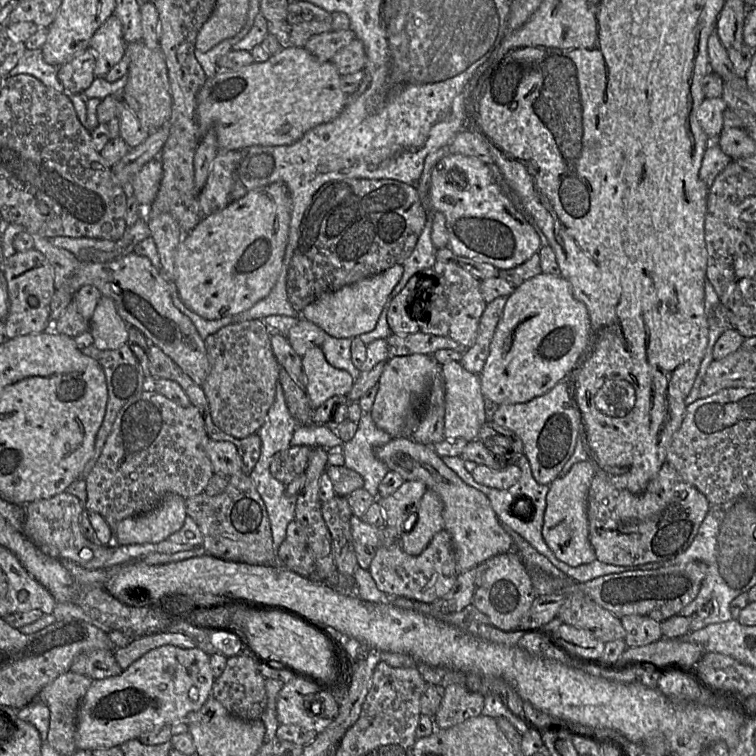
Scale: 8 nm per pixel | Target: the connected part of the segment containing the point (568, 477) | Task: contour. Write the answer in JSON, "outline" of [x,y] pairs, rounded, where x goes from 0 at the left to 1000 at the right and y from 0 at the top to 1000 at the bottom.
{"outline":[[[782,607],[766,610],[749,628],[741,628],[726,640],[717,709],[734,735],[754,749],[779,746],[788,741],[786,725],[779,714],[776,681],[778,649],[787,626]]]}

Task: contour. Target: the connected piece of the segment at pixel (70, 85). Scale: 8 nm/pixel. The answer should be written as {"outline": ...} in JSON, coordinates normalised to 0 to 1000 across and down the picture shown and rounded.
{"outline":[[[116,62],[77,90],[77,104],[90,123],[111,123],[126,104],[126,86],[126,71]]]}

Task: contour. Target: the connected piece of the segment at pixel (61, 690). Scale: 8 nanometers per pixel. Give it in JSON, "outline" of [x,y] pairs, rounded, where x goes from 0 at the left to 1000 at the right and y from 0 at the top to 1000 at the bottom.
{"outline":[[[93,886],[58,909],[48,922],[66,939],[61,981],[75,996],[91,999],[102,992],[99,968],[103,939],[123,901]]]}

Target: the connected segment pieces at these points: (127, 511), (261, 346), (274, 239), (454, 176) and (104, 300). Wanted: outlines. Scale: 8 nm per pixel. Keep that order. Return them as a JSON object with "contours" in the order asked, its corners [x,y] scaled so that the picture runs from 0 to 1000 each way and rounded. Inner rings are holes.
{"contours":[[[[193,516],[180,525],[176,525],[155,548],[148,563],[148,569],[142,578],[139,589],[135,594],[134,602],[131,603],[119,626],[111,632],[115,649],[114,663],[111,665],[112,673],[132,680],[143,690],[148,700],[152,701],[155,694],[164,687],[200,676],[221,653],[230,652],[238,655],[243,660],[247,660],[270,652],[278,634],[284,628],[272,595],[276,581],[278,579],[271,566],[270,552],[267,546],[255,536],[250,538],[238,537],[229,529],[218,525],[214,521],[210,521],[204,516]]],[[[347,423],[308,427],[275,444],[278,491],[269,508],[282,558],[312,579],[340,574],[365,526],[372,484],[358,458],[360,437]]],[[[364,241],[354,246],[345,247],[328,254],[316,265],[304,267],[294,279],[269,287],[267,291],[258,299],[258,302],[243,311],[231,336],[230,344],[230,376],[234,388],[242,402],[272,423],[290,423],[296,419],[310,418],[317,415],[340,399],[356,390],[360,381],[366,373],[369,362],[373,356],[373,348],[377,339],[378,325],[381,320],[382,295],[385,282],[385,262],[380,246],[372,241]]],[[[591,202],[581,212],[570,228],[569,271],[574,279],[587,284],[594,311],[593,328],[606,339],[669,357],[696,347],[717,325],[706,302],[656,242],[648,221],[630,208]]],[[[139,392],[131,396],[118,427],[123,456],[132,463],[152,463],[169,452],[165,425],[153,410],[151,398]]]]}

